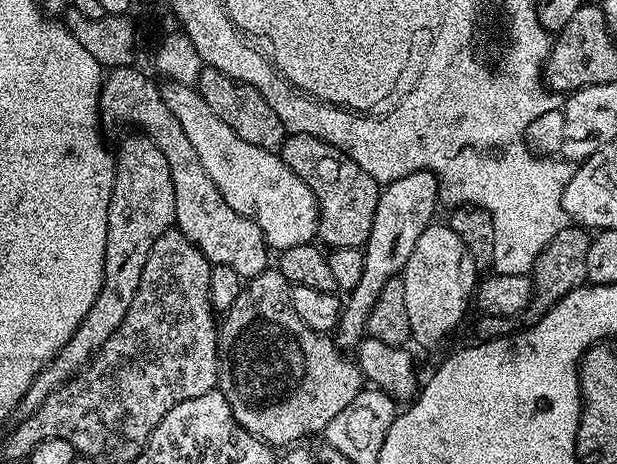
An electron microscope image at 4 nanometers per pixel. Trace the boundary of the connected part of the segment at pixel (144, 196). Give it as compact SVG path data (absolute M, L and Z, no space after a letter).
M147 135L136 136L140 137L126 138L121 143L120 150L115 150L114 153L116 174L108 208L104 278L102 287L98 291L98 299L94 299L94 307L90 307L90 311L86 311L86 319L82 319L82 323L74 331L74 335L70 335L70 339L56 352L54 359L49 361L47 367L36 376L34 383L30 383L26 395L22 395L16 408L16 413L21 418L31 417L34 411L38 411L38 407L42 407L42 403L46 403L46 395L50 395L58 386L69 381L71 377L75 377L91 361L93 353L103 347L106 339L110 339L110 335L114 335L114 331L118 331L126 311L130 311L130 303L138 291L138 283L142 279L142 271L150 259L154 243L168 229L173 228L176 208L174 207L174 179L170 179L170 163L166 163L166 155L162 155L162 151Z

